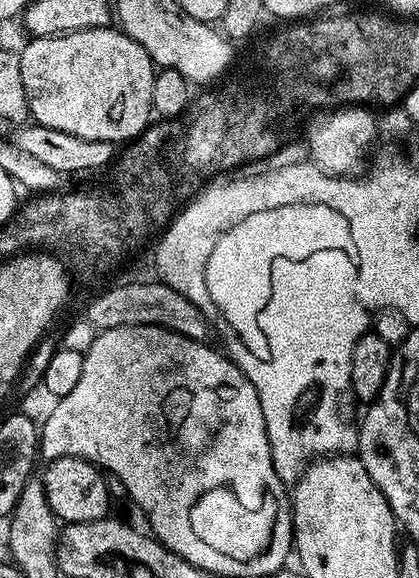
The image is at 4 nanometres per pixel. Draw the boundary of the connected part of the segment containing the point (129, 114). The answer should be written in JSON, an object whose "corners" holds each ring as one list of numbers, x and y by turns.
{"corners":[[95,27,70,31,49,39,33,38,28,42,32,43,26,44,24,51,19,52,20,72,28,114,39,126,62,129,62,133,74,133,83,139,110,141,117,145,135,139,148,126,153,114,154,64,138,41,119,29]]}

